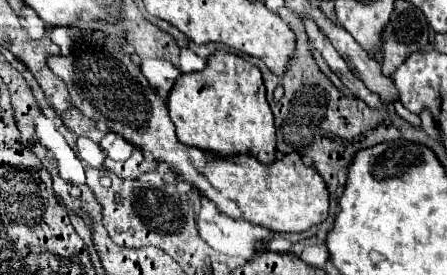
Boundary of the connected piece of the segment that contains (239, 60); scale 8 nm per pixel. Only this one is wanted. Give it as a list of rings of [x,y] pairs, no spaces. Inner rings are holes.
[[[217,49],[207,59],[207,65],[203,71],[181,73],[169,93],[167,109],[169,109],[171,121],[177,127],[177,137],[185,145],[193,145],[217,155],[247,153],[261,163],[275,161],[275,125],[273,125],[273,113],[265,99],[265,85],[261,79],[261,71],[239,55]]]

